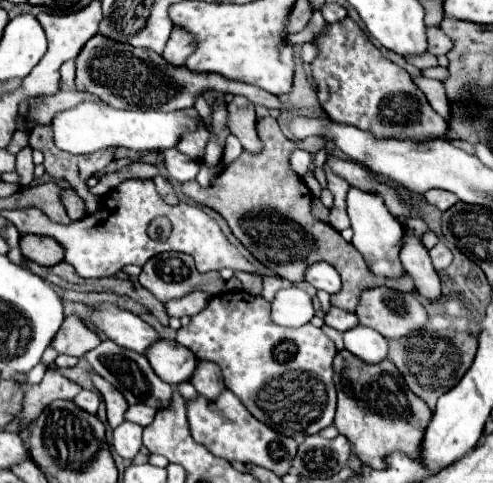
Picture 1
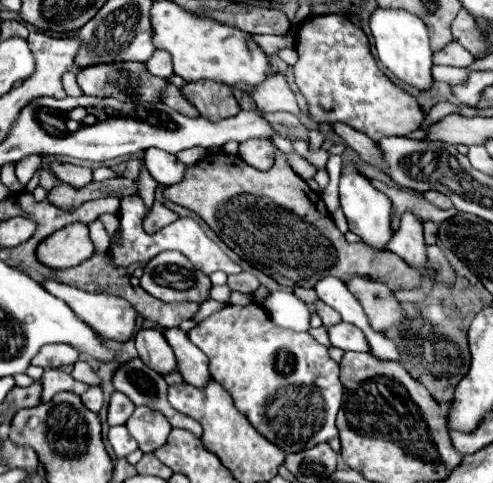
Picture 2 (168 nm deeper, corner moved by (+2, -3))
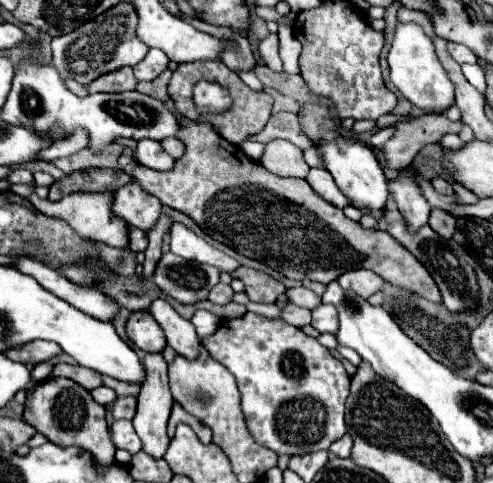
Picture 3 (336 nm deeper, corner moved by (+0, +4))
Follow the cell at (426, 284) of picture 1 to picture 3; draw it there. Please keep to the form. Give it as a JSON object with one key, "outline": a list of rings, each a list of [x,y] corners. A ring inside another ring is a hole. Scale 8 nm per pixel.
{"outline":[[[400,170],[398,178],[390,180],[388,188],[390,188],[390,194],[394,196],[394,202],[398,204],[398,210],[408,220],[410,232],[416,232],[418,228],[428,224],[428,216],[432,208],[422,196],[422,190],[416,184],[416,180],[406,170]]]}

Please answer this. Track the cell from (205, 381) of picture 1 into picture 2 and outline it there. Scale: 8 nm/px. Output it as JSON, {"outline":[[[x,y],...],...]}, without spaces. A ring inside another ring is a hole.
{"outline":[[[168,329],[164,331],[164,337],[174,349],[174,355],[178,359],[178,371],[184,381],[192,387],[204,389],[212,379],[208,371],[208,357],[204,355],[204,351],[190,343],[186,333],[180,329]]]}

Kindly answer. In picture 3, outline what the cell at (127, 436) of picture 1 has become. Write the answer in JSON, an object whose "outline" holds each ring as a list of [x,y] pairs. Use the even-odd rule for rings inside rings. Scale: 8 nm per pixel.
{"outline":[[[114,420],[110,432],[112,432],[112,442],[116,448],[124,448],[130,454],[140,452],[142,444],[140,444],[138,434],[134,432],[134,426],[130,420]]]}

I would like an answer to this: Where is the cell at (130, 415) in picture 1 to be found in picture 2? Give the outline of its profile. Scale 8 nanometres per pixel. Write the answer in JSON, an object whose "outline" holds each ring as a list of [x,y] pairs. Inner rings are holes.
{"outline":[[[136,407],[132,417],[126,421],[126,427],[144,453],[152,453],[154,449],[162,447],[172,429],[164,415],[148,407]]]}

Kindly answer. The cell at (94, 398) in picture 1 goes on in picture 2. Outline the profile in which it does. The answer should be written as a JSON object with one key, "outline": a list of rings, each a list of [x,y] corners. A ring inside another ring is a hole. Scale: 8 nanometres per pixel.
{"outline":[[[90,387],[84,395],[80,395],[80,399],[82,399],[82,403],[84,403],[92,413],[98,413],[100,407],[102,407],[102,403],[104,403],[104,395],[102,395],[100,387]]]}

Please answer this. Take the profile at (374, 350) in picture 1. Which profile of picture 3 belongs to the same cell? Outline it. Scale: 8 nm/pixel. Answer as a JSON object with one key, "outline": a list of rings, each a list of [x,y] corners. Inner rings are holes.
{"outline":[[[320,304],[320,308],[312,310],[312,326],[318,332],[332,332],[336,334],[338,330],[338,316],[336,316],[336,308],[330,304]]]}

